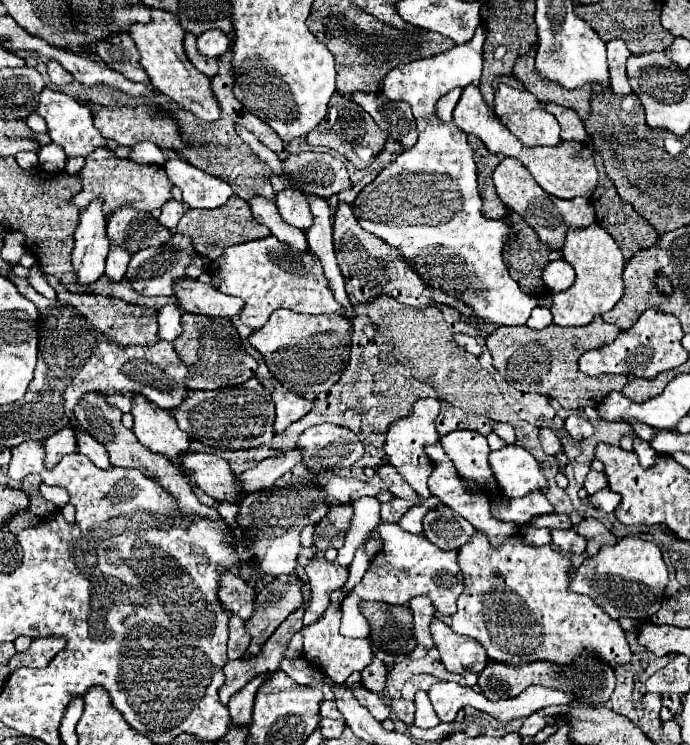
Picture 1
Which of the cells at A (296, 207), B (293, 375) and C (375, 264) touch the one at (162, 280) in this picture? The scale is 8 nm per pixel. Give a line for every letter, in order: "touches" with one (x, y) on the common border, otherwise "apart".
A: apart
B: apart
C: apart

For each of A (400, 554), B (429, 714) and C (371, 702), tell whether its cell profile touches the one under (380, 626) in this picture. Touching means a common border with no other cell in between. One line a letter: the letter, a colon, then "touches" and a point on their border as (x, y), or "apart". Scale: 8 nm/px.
A: touches (377, 601)
B: apart
C: apart

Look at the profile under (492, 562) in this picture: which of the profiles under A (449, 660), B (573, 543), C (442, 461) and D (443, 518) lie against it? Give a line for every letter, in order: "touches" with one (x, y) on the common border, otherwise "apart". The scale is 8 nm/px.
A: touches (472, 639)
B: touches (560, 549)
C: touches (490, 541)
D: touches (468, 540)

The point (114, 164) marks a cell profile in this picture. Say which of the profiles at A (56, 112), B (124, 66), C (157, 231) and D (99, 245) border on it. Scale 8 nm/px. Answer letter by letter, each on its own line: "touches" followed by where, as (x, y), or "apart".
A: touches (98, 147)
B: apart
C: touches (130, 206)
D: touches (102, 205)

